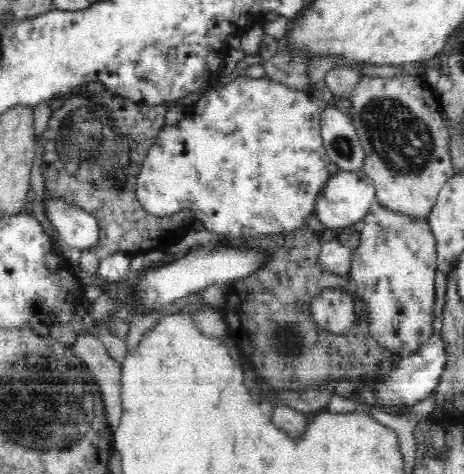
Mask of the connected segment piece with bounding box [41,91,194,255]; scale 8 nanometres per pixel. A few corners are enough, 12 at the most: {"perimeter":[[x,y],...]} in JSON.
{"perimeter":[[74,94],[41,140],[46,194],[100,250],[166,252],[194,216],[150,214],[137,176],[177,102]]}

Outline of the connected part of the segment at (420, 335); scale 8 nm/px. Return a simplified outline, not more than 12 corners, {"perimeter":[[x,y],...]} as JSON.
{"perimeter":[[378,202],[348,276],[372,338],[407,358],[434,334],[436,239]]}

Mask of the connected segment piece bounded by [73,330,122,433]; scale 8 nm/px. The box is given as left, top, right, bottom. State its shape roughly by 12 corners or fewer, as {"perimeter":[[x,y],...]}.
{"perimeter":[[93,330],[73,352],[98,385],[107,427],[120,422],[121,364]]}

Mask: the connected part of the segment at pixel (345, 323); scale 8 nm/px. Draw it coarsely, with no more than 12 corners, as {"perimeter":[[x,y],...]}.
{"perimeter":[[342,290],[312,298],[318,326],[344,335],[355,321],[352,298]]}

